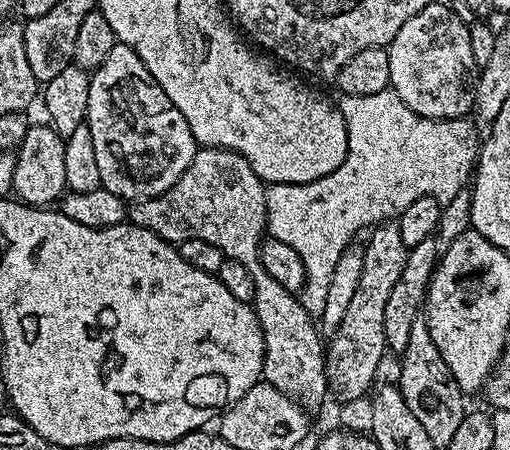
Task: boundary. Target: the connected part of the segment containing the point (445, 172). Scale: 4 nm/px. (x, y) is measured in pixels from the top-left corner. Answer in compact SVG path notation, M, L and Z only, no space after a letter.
M390 87L377 91L377 95L343 97L341 108L347 124L345 163L313 183L267 185L267 233L281 239L281 243L289 243L289 247L301 255L301 263L305 263L305 283L298 299L312 315L322 314L329 282L333 279L333 267L337 267L341 251L358 238L355 236L363 228L366 230L387 218L398 218L409 203L422 197L432 197L440 203L453 199L457 191L468 188L481 148L474 120L435 121L431 117L419 117Z

